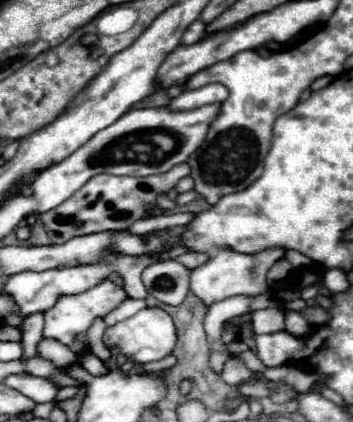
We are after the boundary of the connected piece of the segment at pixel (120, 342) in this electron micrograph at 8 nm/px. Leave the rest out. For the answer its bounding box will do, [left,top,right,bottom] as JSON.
[103,307,177,363]

